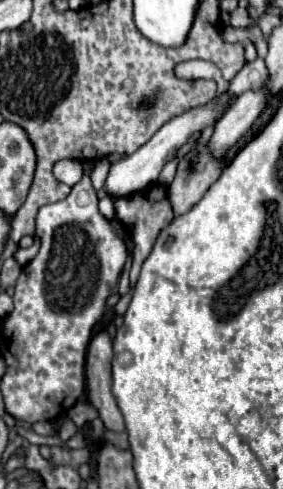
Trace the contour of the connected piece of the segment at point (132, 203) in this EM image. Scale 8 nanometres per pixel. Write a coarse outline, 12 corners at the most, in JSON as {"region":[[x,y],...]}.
{"region":[[159,184],[115,200],[117,218],[133,228],[131,286],[157,236],[173,220]]}

